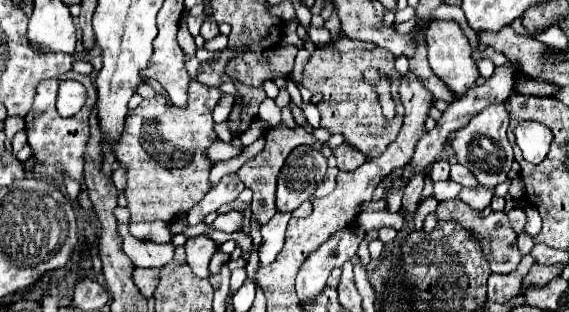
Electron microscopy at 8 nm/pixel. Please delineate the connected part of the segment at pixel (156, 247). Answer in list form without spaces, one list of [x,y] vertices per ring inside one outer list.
[[[118,223],[118,233],[122,239],[123,252],[135,267],[162,268],[174,258],[176,246],[172,242],[142,242],[130,234],[128,224],[125,223]]]

